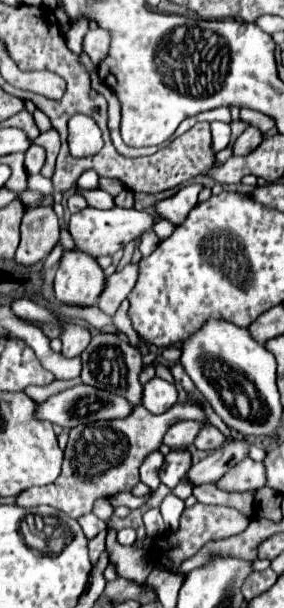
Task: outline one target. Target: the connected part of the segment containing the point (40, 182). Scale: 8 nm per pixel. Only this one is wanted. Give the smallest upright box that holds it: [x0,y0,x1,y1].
[27,174,62,204]

